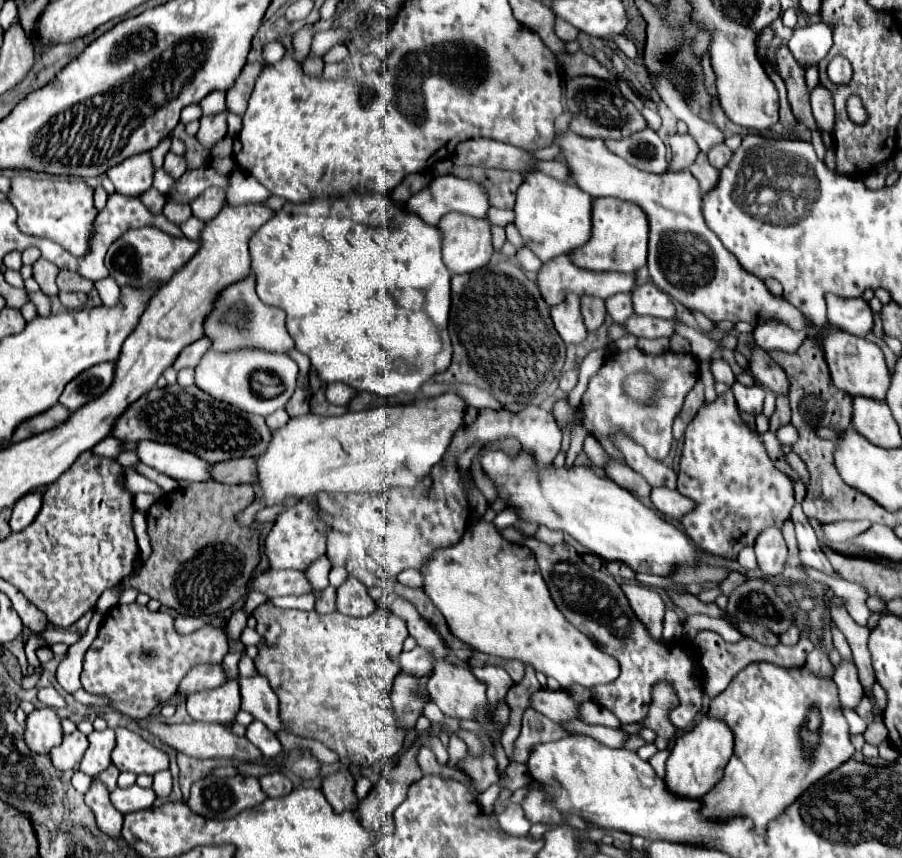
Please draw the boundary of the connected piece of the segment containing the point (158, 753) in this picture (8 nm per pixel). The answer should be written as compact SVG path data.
M116 728L116 748L112 762L120 772L132 774L156 774L168 770L170 758L164 750L146 742L140 734L128 728Z

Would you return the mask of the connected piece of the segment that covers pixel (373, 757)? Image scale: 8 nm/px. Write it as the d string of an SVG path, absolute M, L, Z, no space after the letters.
M266 602L266 604L260 604L252 616L256 618L256 632L260 634L262 638L262 644L258 646L258 656L254 658L254 666L258 670L260 676L268 678L272 690L276 690L276 696L278 696L278 702L280 702L280 716L282 716L282 722L284 722L284 728L290 732L290 734L296 734L296 736L302 736L302 738L314 738L318 742L322 742L324 746L328 746L330 750L334 750L340 760L346 762L346 768L350 764L354 766L370 766L374 762L378 762L380 758L392 758L396 752L400 752L402 744L404 744L404 738L408 734L408 730L402 726L400 718L396 716L394 712L394 706L392 706L392 700L390 700L390 694L392 694L392 686L394 686L394 678L402 672L400 670L400 652L402 652L402 644L408 636L408 628L406 628L406 622L402 618L398 618L396 614L392 612L386 612L386 610L376 610L372 612L370 616L366 618L348 618L340 612L332 612L332 614L318 614L318 612L302 612L302 610L280 610L276 608L272 602Z

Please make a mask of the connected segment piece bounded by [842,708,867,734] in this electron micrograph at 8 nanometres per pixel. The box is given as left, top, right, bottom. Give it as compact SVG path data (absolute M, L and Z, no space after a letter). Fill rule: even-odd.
M846 708L842 709L842 712L849 724L851 734L864 734L867 729L867 724L860 718L855 711Z

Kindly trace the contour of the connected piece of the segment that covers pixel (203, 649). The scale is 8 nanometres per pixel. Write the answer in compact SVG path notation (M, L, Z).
M136 602L122 604L104 616L98 636L84 656L80 682L86 692L106 696L114 710L130 718L146 718L176 694L176 686L192 666L220 664L226 652L228 642L218 628L180 634L170 614L150 612Z

